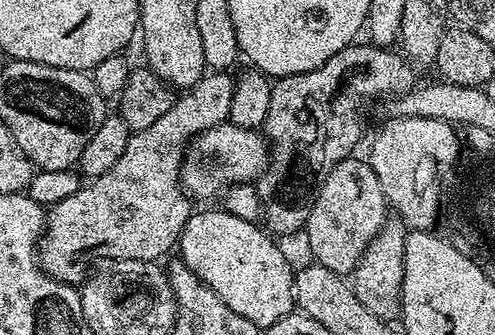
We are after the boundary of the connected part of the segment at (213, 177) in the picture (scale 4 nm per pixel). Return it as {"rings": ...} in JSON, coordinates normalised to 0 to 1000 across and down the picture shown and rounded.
{"rings":[[[465,361],[442,364],[432,382],[396,403],[372,448],[364,555],[382,591],[402,597],[428,591],[473,555],[515,546],[535,504],[543,448],[531,397],[481,382]]]}

